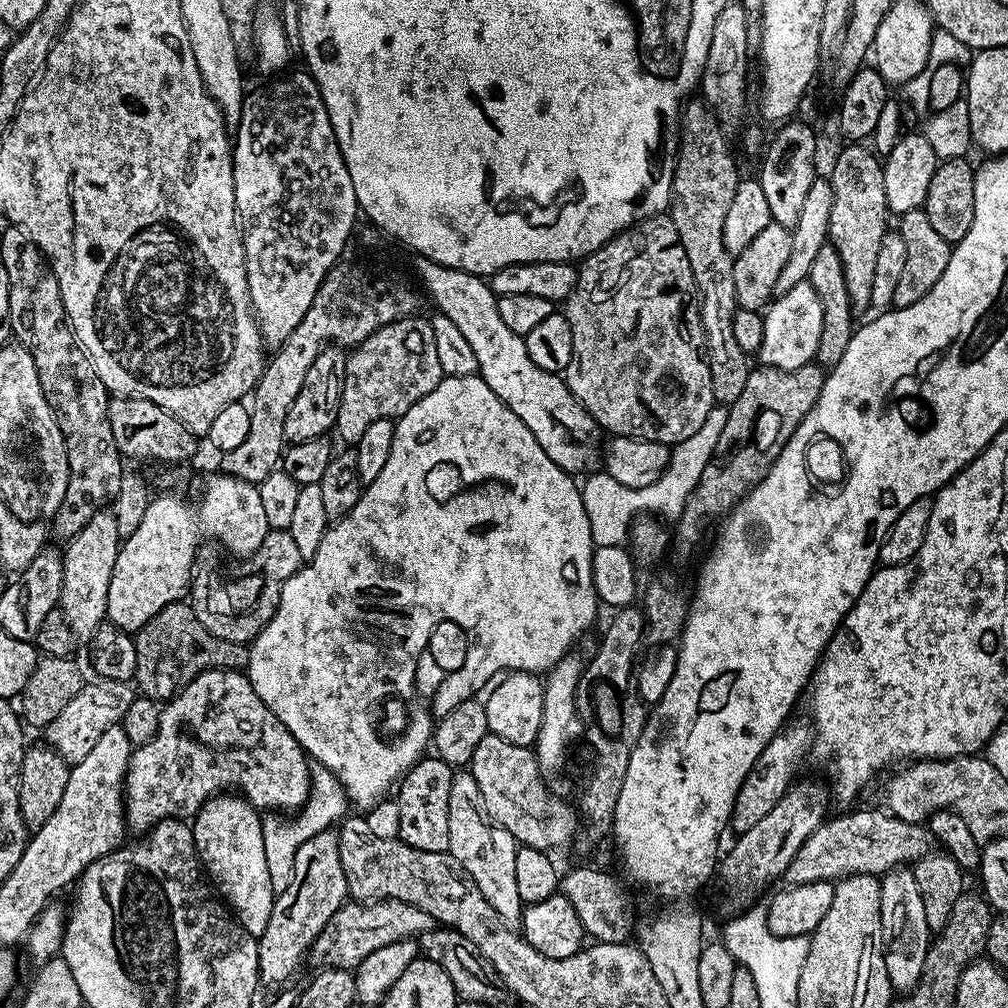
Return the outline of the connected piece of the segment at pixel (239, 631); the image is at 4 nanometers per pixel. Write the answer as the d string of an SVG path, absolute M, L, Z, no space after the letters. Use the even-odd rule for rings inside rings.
M269 530L260 551L250 560L256 572L240 576L229 584L227 559L229 557L219 543L201 543L192 574L190 603L198 622L202 622L210 634L226 642L248 644L255 640L256 635L270 622L270 618L274 618L282 586L302 567L302 561L294 538L286 530Z

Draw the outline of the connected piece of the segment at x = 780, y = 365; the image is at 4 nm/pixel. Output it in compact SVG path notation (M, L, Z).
M807 280L798 282L794 290L776 296L763 313L764 329L762 346L758 353L759 363L765 368L778 370L798 370L816 359L818 338L822 338L822 302Z

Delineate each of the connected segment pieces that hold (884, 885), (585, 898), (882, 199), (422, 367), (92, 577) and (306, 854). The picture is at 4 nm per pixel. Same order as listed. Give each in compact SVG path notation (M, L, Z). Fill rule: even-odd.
M908 866L885 872L880 880L880 889L886 974L890 978L893 993L907 994L914 990L914 986L918 986L918 978L922 978L922 966L926 966L926 954L930 943L922 894L918 894L918 882L914 878L912 868Z
M572 868L561 875L559 891L570 902L570 906L578 910L585 933L593 941L626 944L633 939L638 919L632 909L632 896L610 873L600 868Z
M852 142L836 156L832 164L832 205L828 219L828 239L842 258L846 274L846 290L850 290L853 309L868 308L872 303L870 289L874 287L874 269L882 238L890 230L890 213L886 202L886 182L881 157L875 156L863 143Z
M420 314L404 316L400 320L390 322L374 334L370 334L370 338L366 338L366 342L357 344L347 353L342 398L338 406L338 418L334 429L335 435L340 435L348 443L345 445L355 445L356 440L362 438L362 433L371 424L378 422L378 418L396 420L404 416L406 410L410 410L410 406L414 406L414 402L418 402L426 394L430 394L430 390L434 390L434 386L438 386L438 382L444 379L444 371L438 362L438 349L434 346L432 321L428 318L423 320L422 317L423 315Z
M102 510L98 514L94 514L94 518L90 518L90 522L86 522L86 526L82 526L82 530L78 530L78 534L71 536L67 541L68 549L63 549L62 594L58 606L62 610L66 622L70 622L70 630L74 630L77 641L87 642L94 634L94 630L98 630L98 626L105 623L108 614L110 578L114 574L114 562L120 553L121 543L122 538L118 534L116 515L111 510Z
M327 830L314 834L294 854L294 874L290 886L279 889L274 910L270 910L270 923L258 937L260 946L260 984L287 985L292 975L300 968L300 963L312 951L312 944L322 934L322 930L334 918L334 914L349 899L350 893L346 874L338 854L339 835Z

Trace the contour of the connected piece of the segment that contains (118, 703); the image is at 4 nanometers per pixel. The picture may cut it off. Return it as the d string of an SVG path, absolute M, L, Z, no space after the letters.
M99 678L93 679L93 681L93 684L92 681L85 683L84 689L42 732L48 747L57 752L69 766L82 762L82 758L86 758L86 754L90 754L90 749L98 743L98 738L102 738L102 734L106 734L106 730L117 727L123 721L126 710L134 698L134 688L129 681L101 680Z

